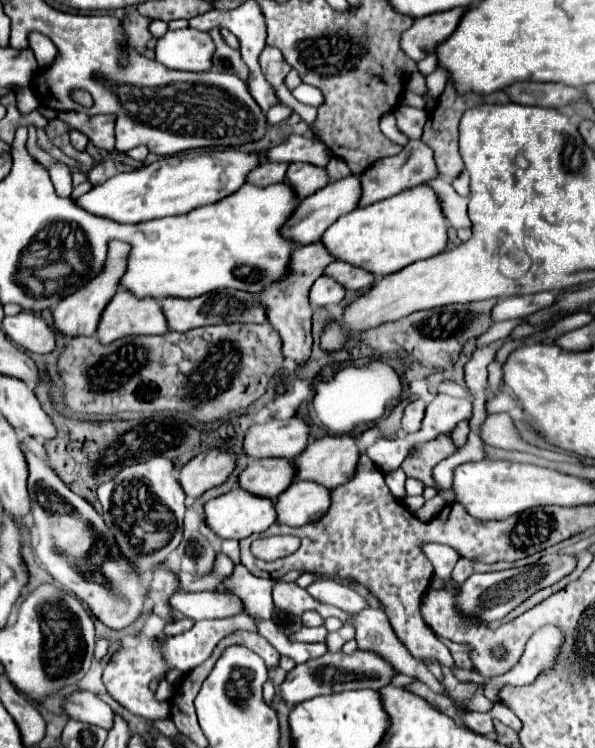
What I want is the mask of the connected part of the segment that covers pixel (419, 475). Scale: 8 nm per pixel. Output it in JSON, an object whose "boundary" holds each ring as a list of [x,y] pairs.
{"boundary":[[[440,434],[430,442],[424,442],[420,446],[416,446],[402,462],[402,470],[408,478],[416,478],[420,482],[424,482],[426,486],[434,486],[432,482],[432,468],[452,456],[458,450],[458,446],[452,442],[450,434]]]}

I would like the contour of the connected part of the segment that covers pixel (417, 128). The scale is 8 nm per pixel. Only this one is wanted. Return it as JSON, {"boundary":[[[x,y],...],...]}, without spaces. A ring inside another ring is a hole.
{"boundary":[[[402,104],[402,106],[398,106],[394,110],[394,116],[398,120],[400,132],[404,132],[408,138],[420,138],[420,132],[422,132],[422,128],[426,124],[428,112]]]}

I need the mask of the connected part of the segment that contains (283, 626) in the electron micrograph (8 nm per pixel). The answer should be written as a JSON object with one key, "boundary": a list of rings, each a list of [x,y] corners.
{"boundary":[[[276,608],[276,610],[272,612],[272,620],[274,620],[274,624],[276,624],[286,636],[290,636],[290,634],[294,634],[294,632],[298,632],[298,630],[302,628],[302,622],[300,622],[298,616],[286,614],[286,612],[282,612],[280,608]]]}

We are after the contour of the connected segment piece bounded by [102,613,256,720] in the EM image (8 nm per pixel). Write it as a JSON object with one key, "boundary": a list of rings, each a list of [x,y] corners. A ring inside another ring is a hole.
{"boundary":[[[150,613],[146,618],[142,632],[136,634],[136,644],[120,646],[106,662],[104,674],[102,674],[102,682],[108,688],[108,692],[114,696],[114,700],[118,700],[130,712],[134,712],[142,718],[148,718],[148,720],[158,720],[158,718],[168,716],[168,702],[158,702],[154,698],[154,692],[148,690],[148,684],[152,680],[156,680],[156,678],[164,680],[170,670],[184,672],[182,668],[198,666],[212,654],[214,646],[226,634],[230,634],[234,630],[256,630],[250,616],[238,614],[238,616],[222,618],[222,620],[200,620],[188,632],[182,632],[176,636],[166,636],[164,640],[158,640],[157,636],[163,632],[165,625],[164,620],[154,613]]]}

